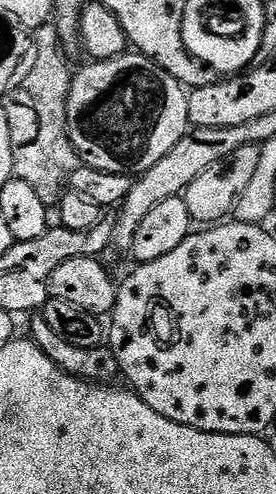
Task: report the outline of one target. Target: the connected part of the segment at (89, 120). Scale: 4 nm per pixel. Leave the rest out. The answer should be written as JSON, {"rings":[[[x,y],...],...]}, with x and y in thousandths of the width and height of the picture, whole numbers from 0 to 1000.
{"rings":[[[449,107],[312,132],[261,150],[243,190],[243,267],[290,324],[380,350],[478,358],[554,342],[685,263],[670,176],[507,107]]]}

